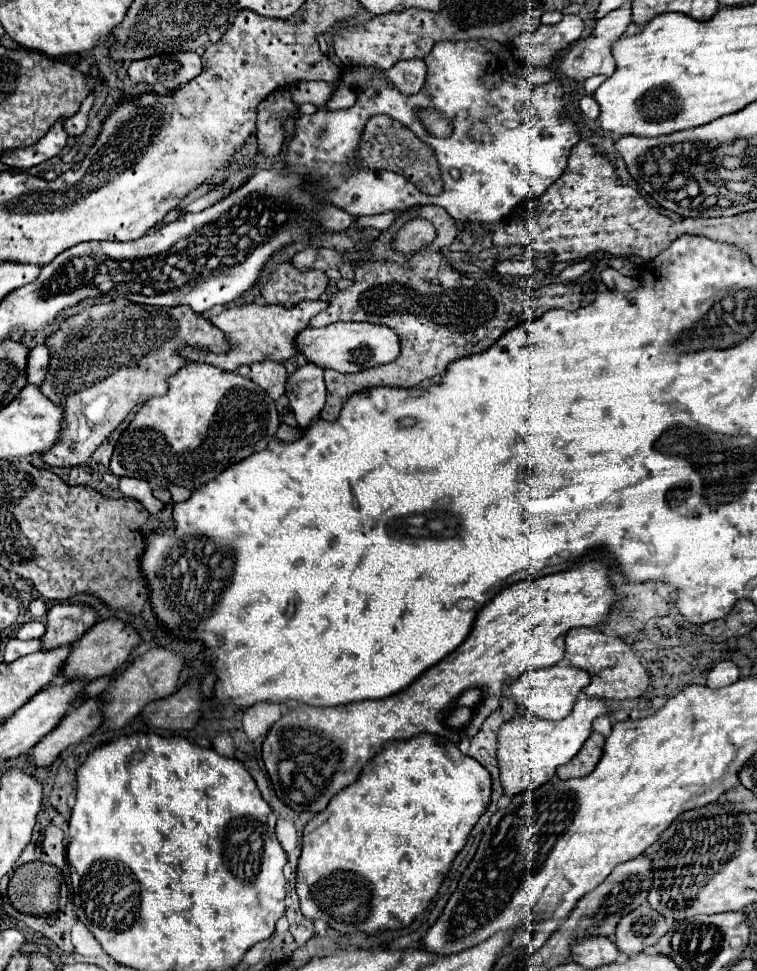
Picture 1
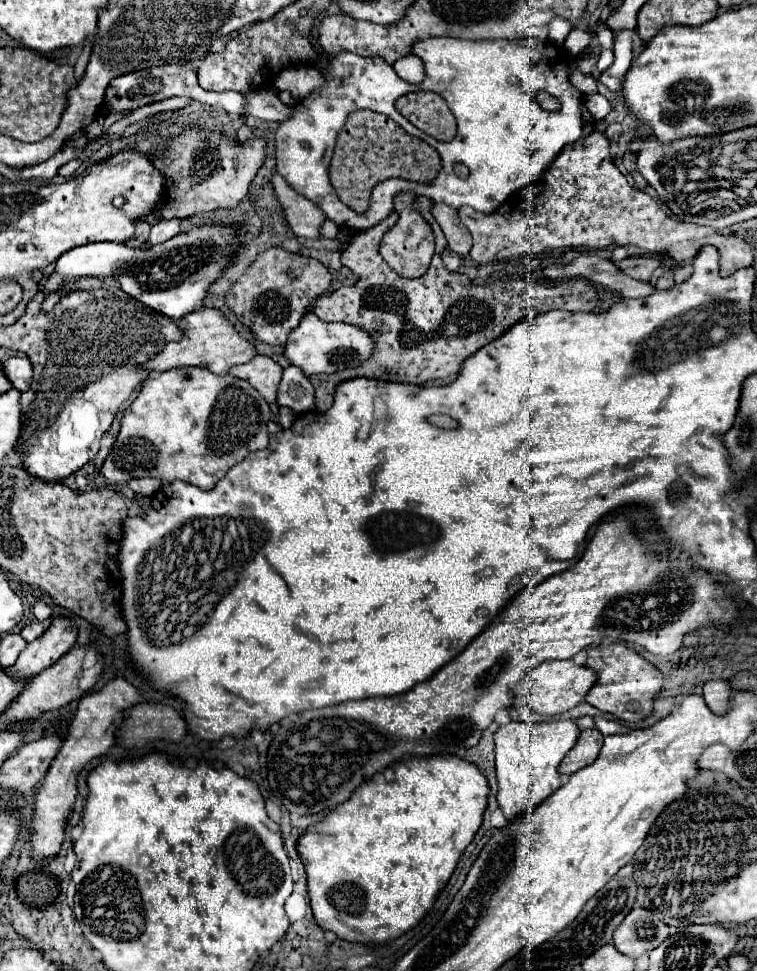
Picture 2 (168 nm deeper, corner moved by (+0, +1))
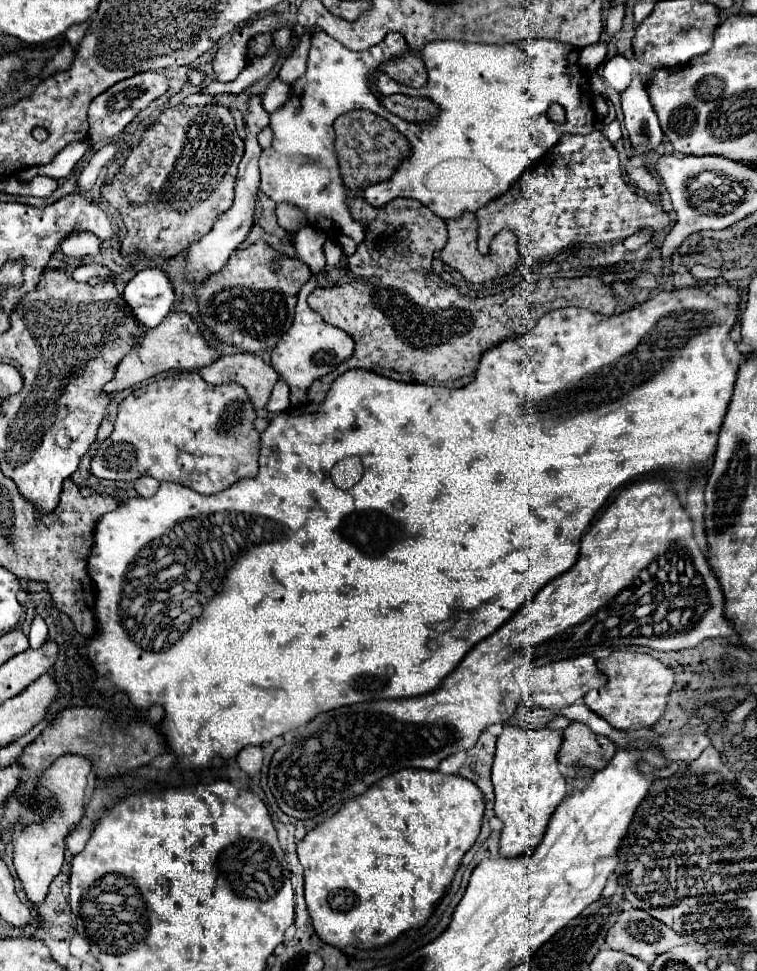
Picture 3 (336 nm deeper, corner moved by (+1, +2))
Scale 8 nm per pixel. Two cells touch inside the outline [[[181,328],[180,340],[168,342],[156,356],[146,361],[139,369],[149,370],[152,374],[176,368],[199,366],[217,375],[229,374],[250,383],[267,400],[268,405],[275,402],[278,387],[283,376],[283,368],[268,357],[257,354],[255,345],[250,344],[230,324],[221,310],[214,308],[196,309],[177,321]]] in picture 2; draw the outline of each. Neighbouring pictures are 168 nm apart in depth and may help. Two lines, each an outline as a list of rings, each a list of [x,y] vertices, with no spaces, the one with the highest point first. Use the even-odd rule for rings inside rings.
[[[214,308],[196,309],[177,321],[181,328],[180,340],[168,342],[156,356],[146,361],[139,369],[149,370],[152,374],[162,373],[176,368],[199,366],[207,368],[217,375],[229,374],[229,368],[245,364],[257,356],[255,345],[250,344],[230,324],[221,310]]]
[[[257,354],[249,362],[229,368],[228,372],[231,376],[250,383],[267,400],[268,405],[275,402],[283,368],[272,358]]]

